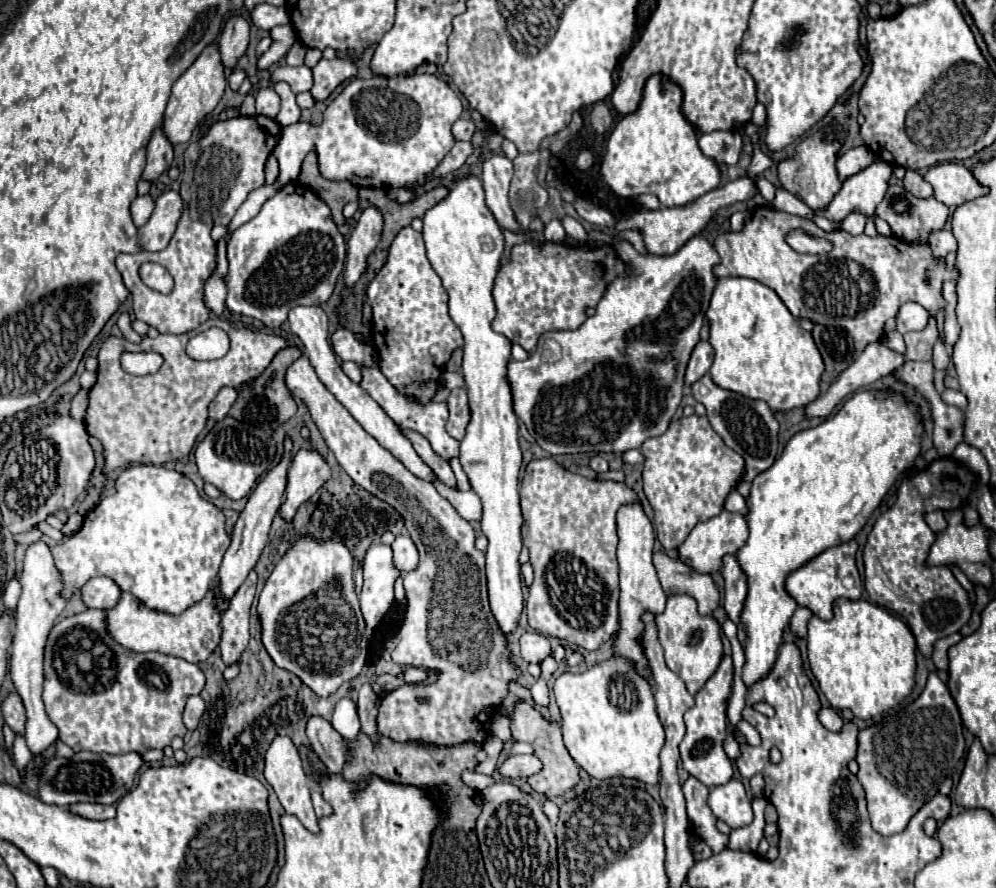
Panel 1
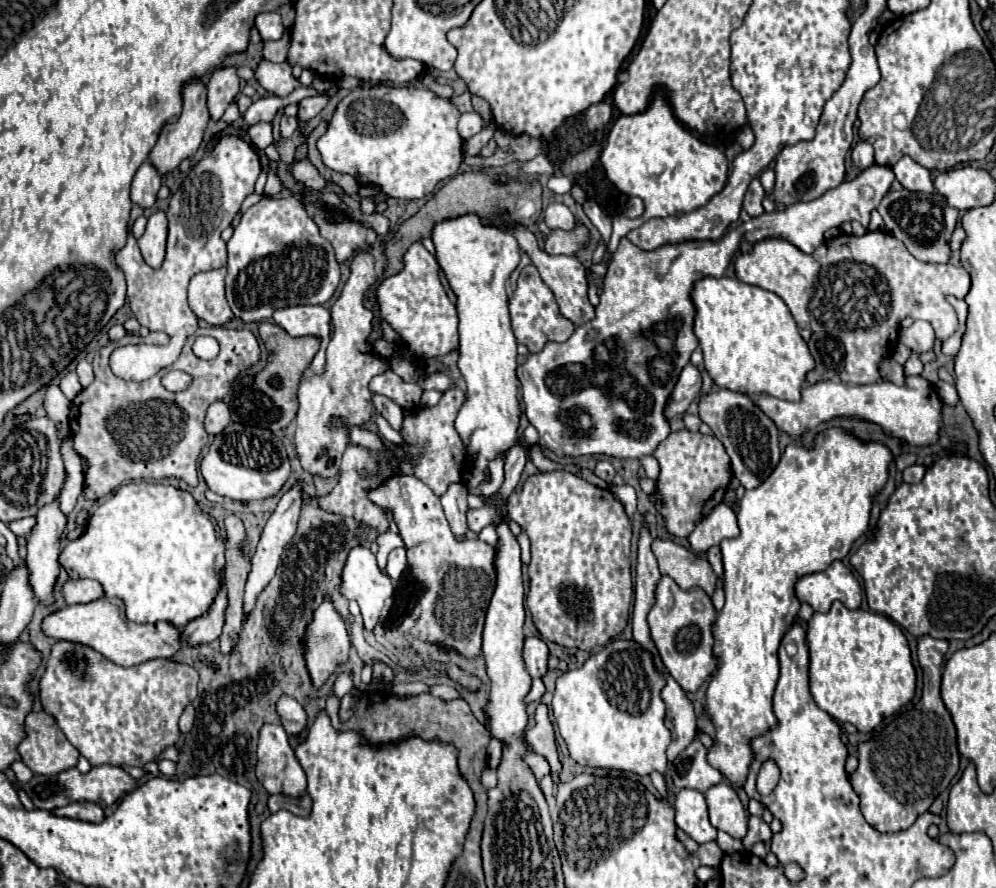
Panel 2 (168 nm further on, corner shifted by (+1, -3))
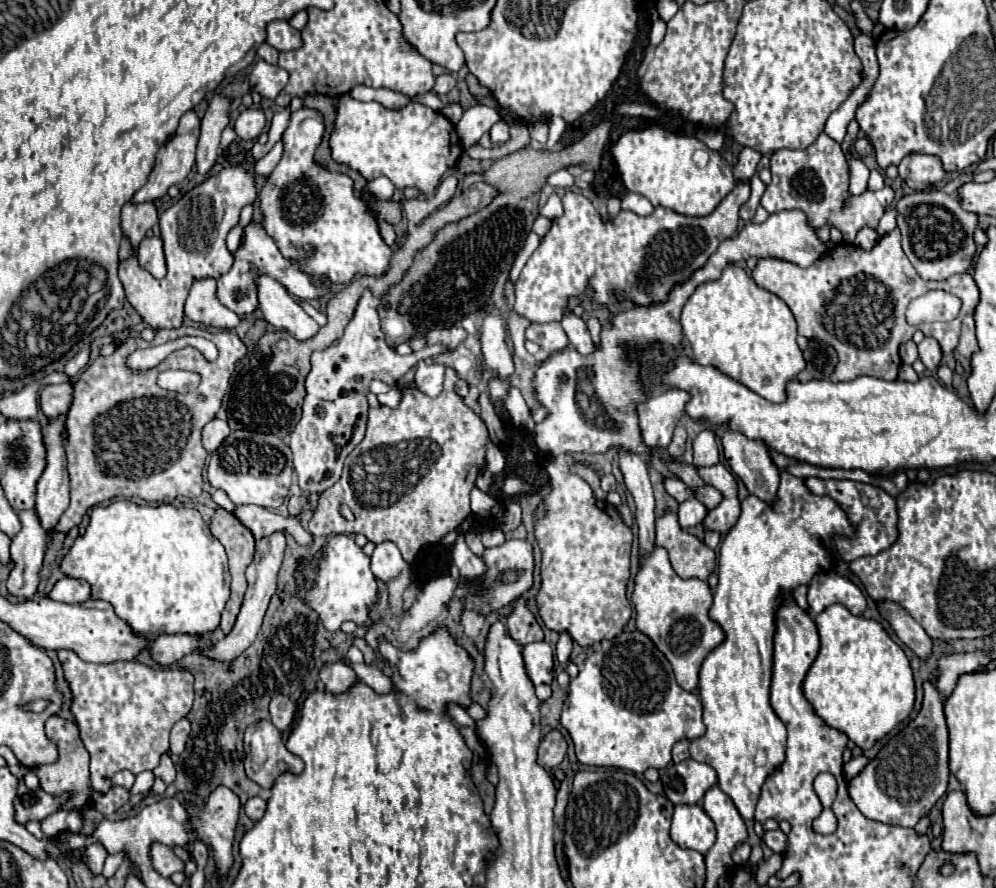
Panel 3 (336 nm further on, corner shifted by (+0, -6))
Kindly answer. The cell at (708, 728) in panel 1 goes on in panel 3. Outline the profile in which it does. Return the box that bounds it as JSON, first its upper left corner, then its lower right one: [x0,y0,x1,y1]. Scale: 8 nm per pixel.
[661,759,717,805]

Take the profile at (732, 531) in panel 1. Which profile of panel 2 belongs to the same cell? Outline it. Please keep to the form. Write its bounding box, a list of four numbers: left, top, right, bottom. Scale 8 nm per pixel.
[688,504,740,554]

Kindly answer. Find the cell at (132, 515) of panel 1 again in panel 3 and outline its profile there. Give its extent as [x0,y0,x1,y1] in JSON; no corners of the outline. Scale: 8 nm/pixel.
[61,499,231,641]

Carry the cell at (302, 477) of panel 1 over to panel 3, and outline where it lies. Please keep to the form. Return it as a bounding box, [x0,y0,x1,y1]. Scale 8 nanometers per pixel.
[199,535,285,661]

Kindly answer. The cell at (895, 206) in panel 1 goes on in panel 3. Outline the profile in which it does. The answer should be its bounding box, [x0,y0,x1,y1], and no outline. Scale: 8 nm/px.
[895,189,979,281]

